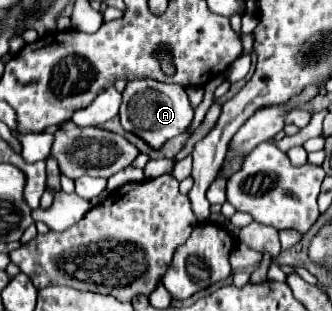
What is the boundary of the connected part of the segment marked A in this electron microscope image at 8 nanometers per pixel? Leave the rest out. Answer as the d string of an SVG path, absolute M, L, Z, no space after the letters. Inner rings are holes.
M130 80L122 92L120 124L126 132L140 136L152 150L160 150L168 140L186 132L194 118L194 108L180 84L162 84L156 80Z

